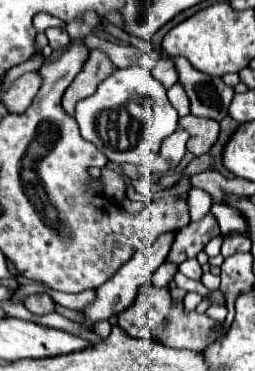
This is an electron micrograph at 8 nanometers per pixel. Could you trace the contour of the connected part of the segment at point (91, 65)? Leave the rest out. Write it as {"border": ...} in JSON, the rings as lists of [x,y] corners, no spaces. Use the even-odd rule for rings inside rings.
{"border":[[[91,50],[89,60],[85,62],[83,70],[77,74],[77,78],[71,82],[71,86],[65,90],[63,94],[63,110],[73,116],[75,114],[75,104],[87,96],[91,96],[97,86],[115,70],[115,66],[111,64],[111,60],[107,58],[107,54],[99,52],[99,50]]]}

